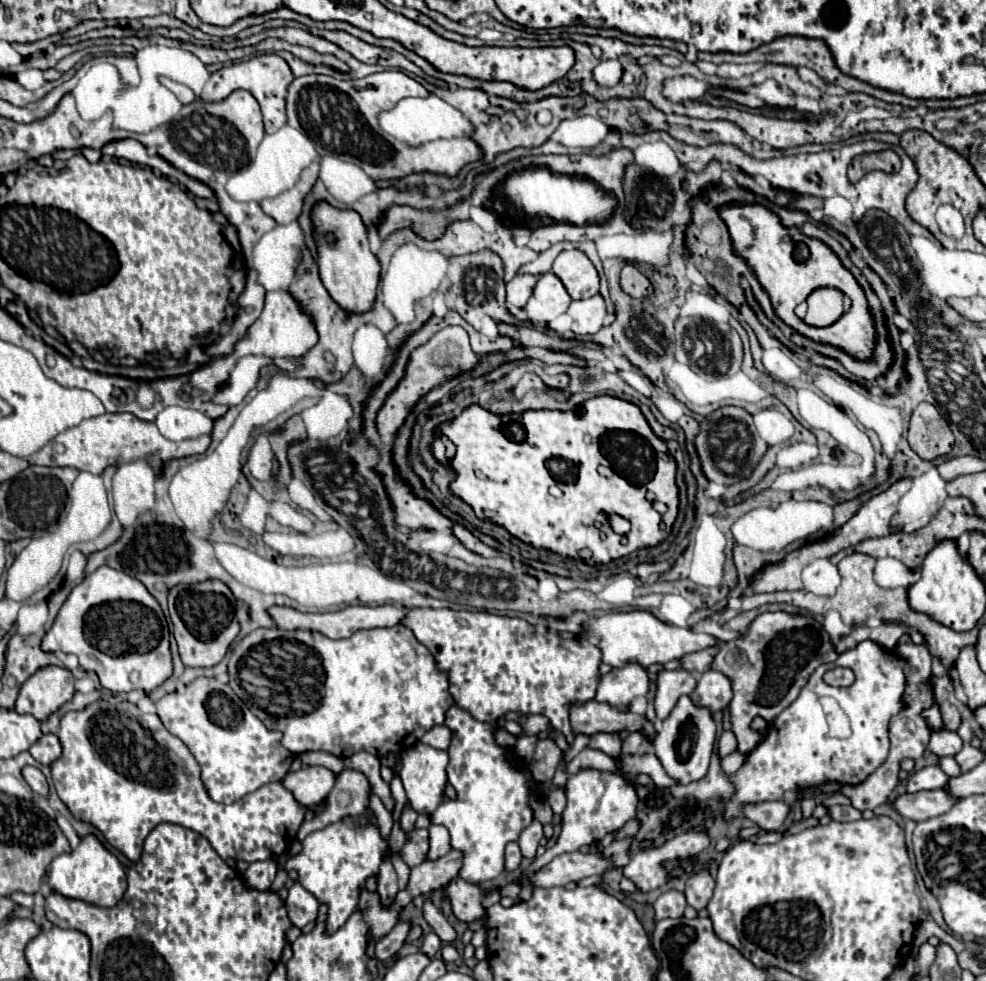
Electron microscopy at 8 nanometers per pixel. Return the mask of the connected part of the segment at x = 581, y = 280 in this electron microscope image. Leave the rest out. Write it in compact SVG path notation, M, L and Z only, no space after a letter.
M561 251L553 263L553 273L561 279L571 299L589 299L599 291L599 275L583 251Z

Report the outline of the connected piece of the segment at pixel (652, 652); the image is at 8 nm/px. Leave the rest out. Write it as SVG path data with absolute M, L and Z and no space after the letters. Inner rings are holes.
M617 611L607 613L599 619L591 619L587 623L587 639L595 641L601 647L603 663L611 667L625 667L629 665L629 661L637 661L643 669L647 669L653 663L661 665L679 659L687 653L719 645L719 641L707 633L695 633L691 629L667 625L649 611Z

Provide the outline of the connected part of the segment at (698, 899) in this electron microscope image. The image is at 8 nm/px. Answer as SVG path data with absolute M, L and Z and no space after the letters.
M707 869L697 871L687 879L687 887L685 887L687 903L697 911L705 909L709 903L709 897L713 897L713 887L715 887L715 879L709 875L709 871Z

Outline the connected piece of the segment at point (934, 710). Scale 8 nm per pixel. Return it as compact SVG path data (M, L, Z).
M935 703L931 709L927 709L927 711L923 711L923 717L927 719L927 723L929 723L929 727L931 729L941 729L943 727L943 723L941 723L941 713L939 713L939 705Z

